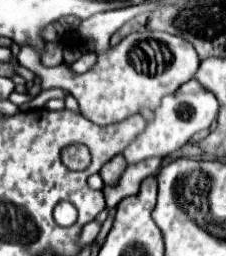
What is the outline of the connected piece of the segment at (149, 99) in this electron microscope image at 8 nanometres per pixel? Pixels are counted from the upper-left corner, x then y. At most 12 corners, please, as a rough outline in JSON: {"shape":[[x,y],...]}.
{"shape":[[127,35],[81,75],[17,59],[97,125],[153,111],[199,69],[193,45]]}

